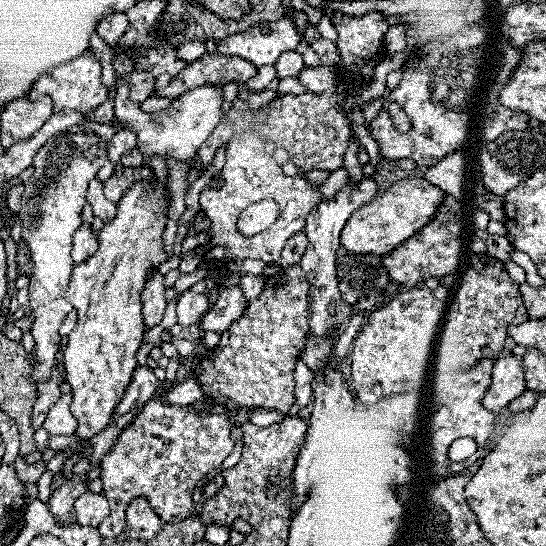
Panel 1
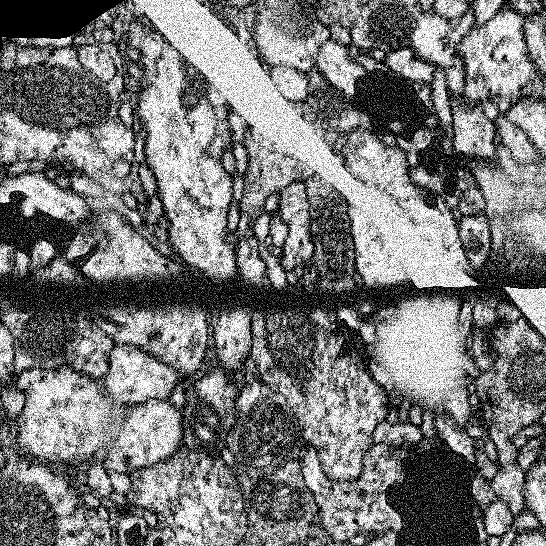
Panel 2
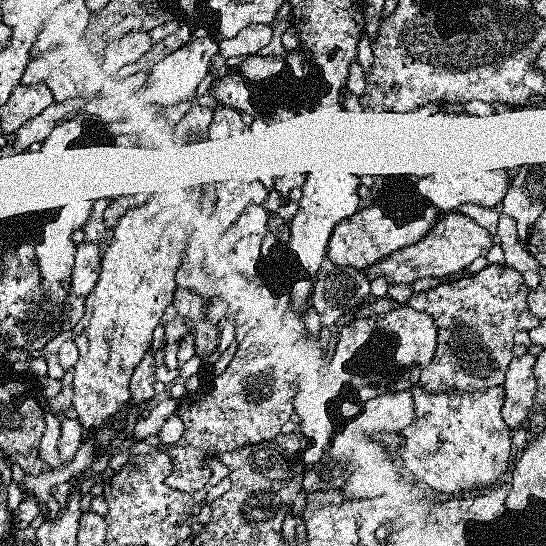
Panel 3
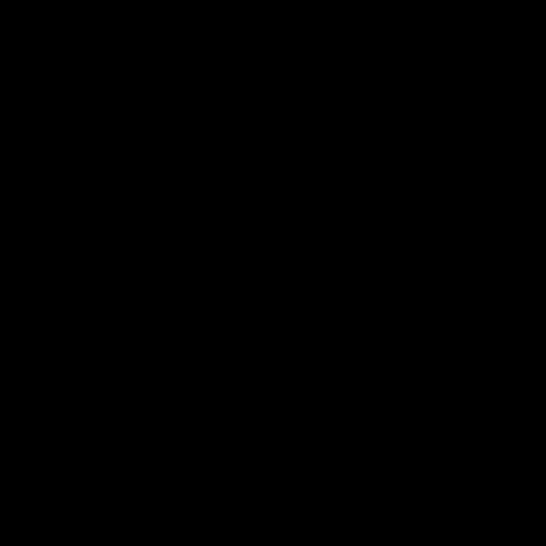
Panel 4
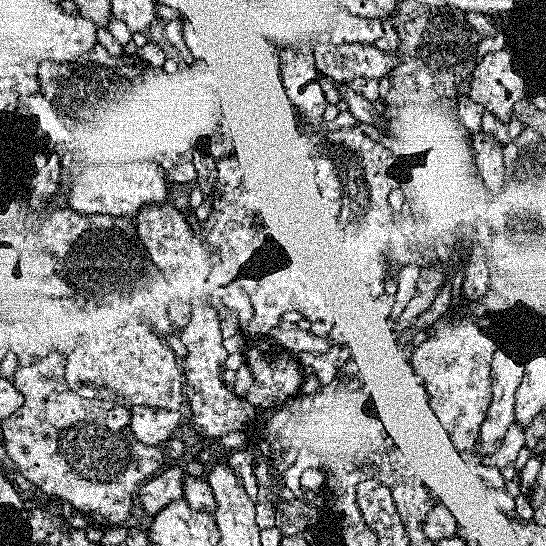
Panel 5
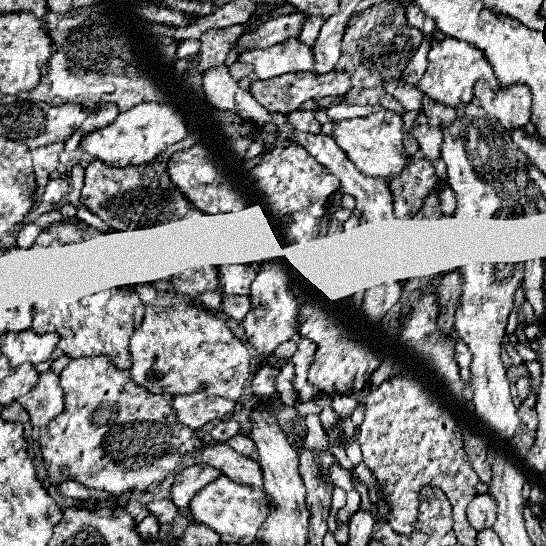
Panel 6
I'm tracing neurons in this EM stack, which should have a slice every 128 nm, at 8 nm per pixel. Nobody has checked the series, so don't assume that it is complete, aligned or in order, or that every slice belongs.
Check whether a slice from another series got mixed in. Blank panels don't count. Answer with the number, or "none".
none

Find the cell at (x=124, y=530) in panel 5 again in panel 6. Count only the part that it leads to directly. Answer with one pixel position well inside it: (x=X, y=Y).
(x=147, y=527)

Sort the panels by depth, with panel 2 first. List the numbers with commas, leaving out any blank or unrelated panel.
2, 3, 1, 6, 5

